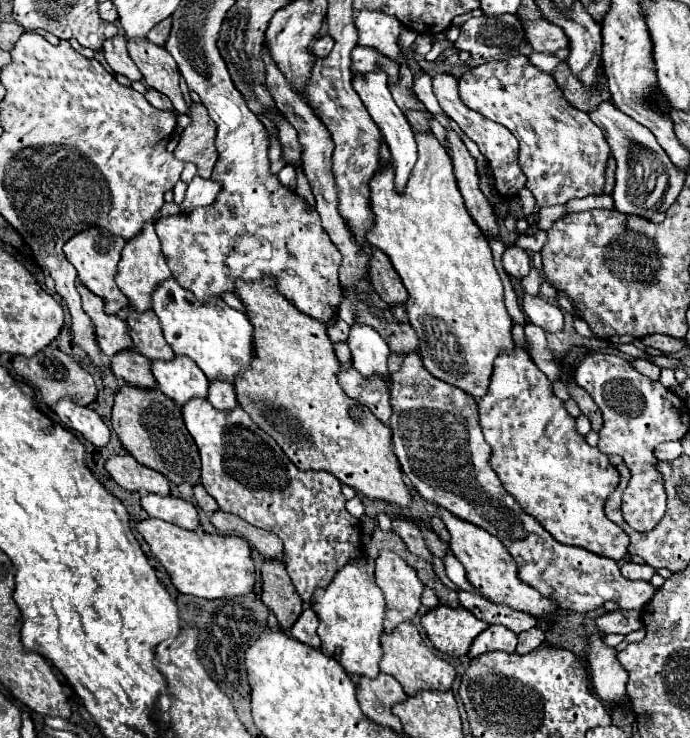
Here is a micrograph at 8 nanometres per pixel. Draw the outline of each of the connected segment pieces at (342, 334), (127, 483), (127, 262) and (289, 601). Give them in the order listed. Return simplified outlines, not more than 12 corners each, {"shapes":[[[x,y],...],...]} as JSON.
{"shapes":[[[336,318],[327,328],[332,342],[346,342],[348,324]],[[128,452],[110,456],[106,470],[126,490],[170,494],[160,472]],[[154,224],[126,242],[118,288],[130,310],[152,310],[172,278]],[[264,560],[262,602],[284,630],[302,612],[284,564]]]}

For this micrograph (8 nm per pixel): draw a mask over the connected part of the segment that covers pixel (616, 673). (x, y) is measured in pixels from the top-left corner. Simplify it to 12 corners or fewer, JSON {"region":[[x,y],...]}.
{"region":[[600,636],[588,642],[592,688],[608,704],[630,700],[628,674]]}

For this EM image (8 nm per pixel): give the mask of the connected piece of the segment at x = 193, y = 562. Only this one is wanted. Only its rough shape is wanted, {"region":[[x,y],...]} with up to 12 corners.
{"region":[[138,522],[182,594],[212,600],[254,588],[250,544]]}

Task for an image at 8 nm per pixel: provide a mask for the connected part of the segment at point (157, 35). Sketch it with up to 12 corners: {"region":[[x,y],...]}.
{"region":[[172,20],[160,22],[154,30],[150,30],[148,40],[164,46]]}

